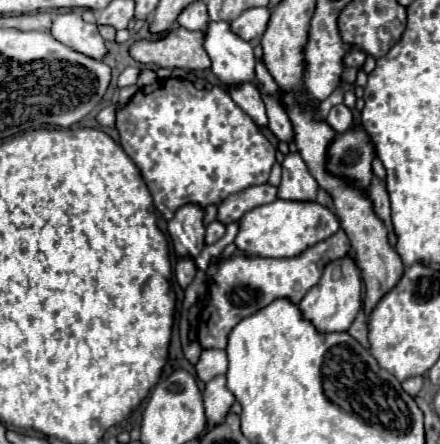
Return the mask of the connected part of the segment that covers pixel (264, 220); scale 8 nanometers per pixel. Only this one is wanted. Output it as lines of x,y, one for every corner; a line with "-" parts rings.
274,200
270,204
258,206
246,212
240,218
240,232
236,236
236,246
250,256
264,258
294,258
304,250
322,242
340,230
338,216
320,202
292,202
292,200

